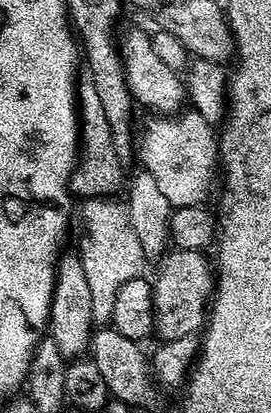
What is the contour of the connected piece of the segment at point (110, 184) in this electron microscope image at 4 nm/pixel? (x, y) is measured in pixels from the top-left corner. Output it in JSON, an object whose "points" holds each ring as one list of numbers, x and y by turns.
{"points":[[88,74,77,81,76,95,80,143,79,159,70,175,70,191,81,199,115,195,122,178,122,161,115,154,111,127,104,115,104,105,100,103,96,86,92,86,92,78]]}

